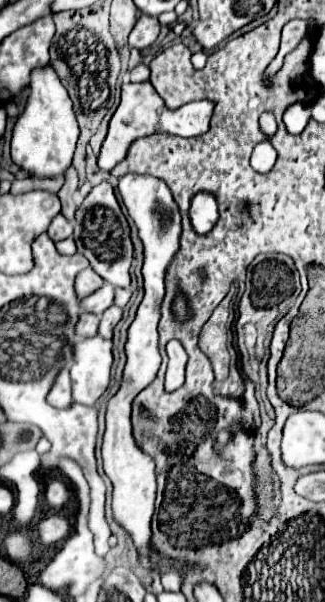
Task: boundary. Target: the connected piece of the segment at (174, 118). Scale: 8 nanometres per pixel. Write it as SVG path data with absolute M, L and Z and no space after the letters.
M150 80L140 82L140 84L132 84L132 82L122 84L122 100L120 100L120 106L116 108L116 112L110 120L108 136L106 136L106 140L102 144L102 150L100 150L100 156L98 156L98 166L100 166L100 170L110 172L128 154L128 144L132 144L132 140L142 138L142 136L160 134L160 132L168 132L168 134L184 138L200 136L204 132L208 132L212 112L214 112L214 102L212 100L188 102L188 104L180 106L178 110L166 108L164 102L160 100L160 96L154 92Z

